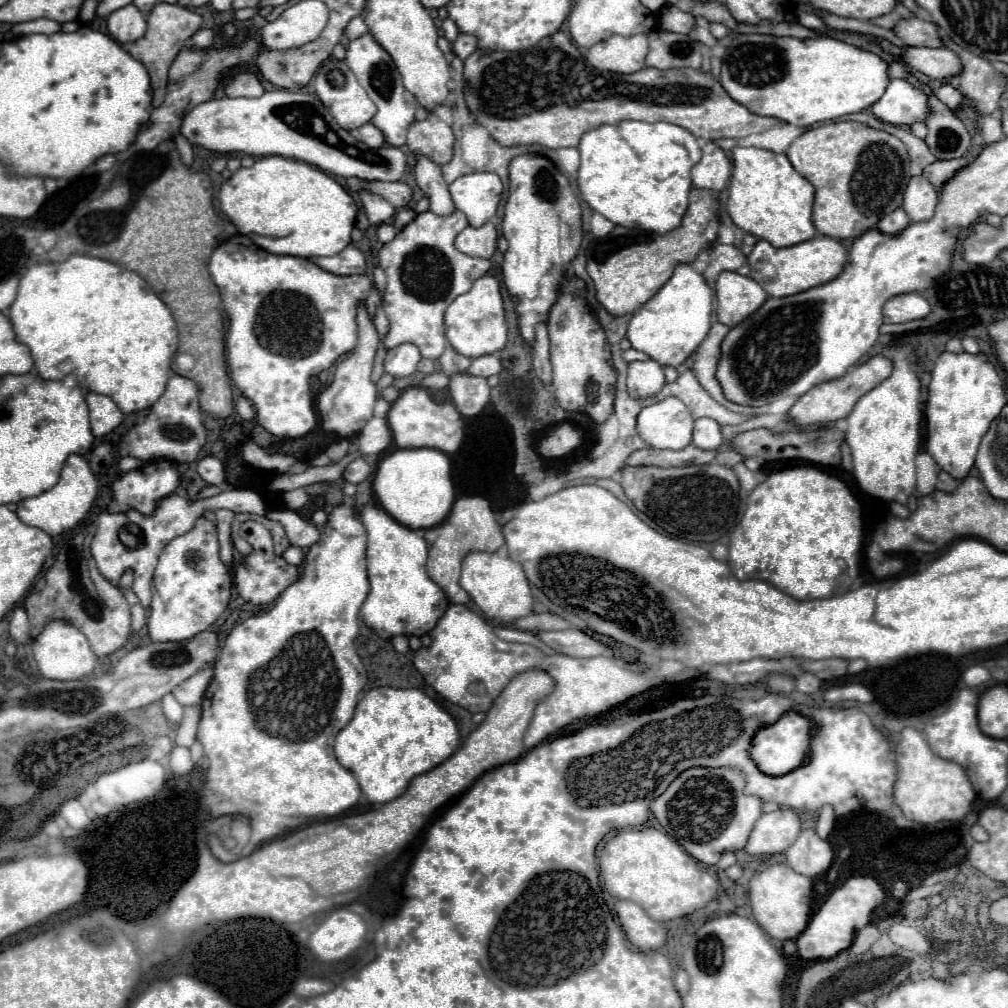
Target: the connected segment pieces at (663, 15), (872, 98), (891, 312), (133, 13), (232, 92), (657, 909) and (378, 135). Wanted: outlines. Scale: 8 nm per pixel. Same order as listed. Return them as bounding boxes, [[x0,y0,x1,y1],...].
[[659,5,695,33],[719,35,891,127],[883,293,931,323],[107,5,147,43],[225,73,263,97],[599,827,719,921],[351,123,385,149]]

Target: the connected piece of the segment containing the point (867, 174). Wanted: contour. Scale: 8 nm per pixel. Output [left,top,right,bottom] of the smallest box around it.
[787,121,911,239]

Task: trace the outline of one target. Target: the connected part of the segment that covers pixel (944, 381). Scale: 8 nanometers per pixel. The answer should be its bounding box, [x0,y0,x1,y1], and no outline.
[925,351,1007,479]

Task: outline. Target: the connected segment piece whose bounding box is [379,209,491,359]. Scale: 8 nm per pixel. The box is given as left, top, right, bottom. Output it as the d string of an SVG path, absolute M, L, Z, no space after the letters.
M457 209L447 217L425 211L403 227L393 241L381 247L379 265L387 275L387 287L383 293L383 309L389 319L389 331L383 339L387 351L401 343L417 345L427 359L437 359L445 351L445 309L457 295L467 293L473 281L483 277L491 267L489 259L471 257L455 249L453 241L465 227L467 219Z

